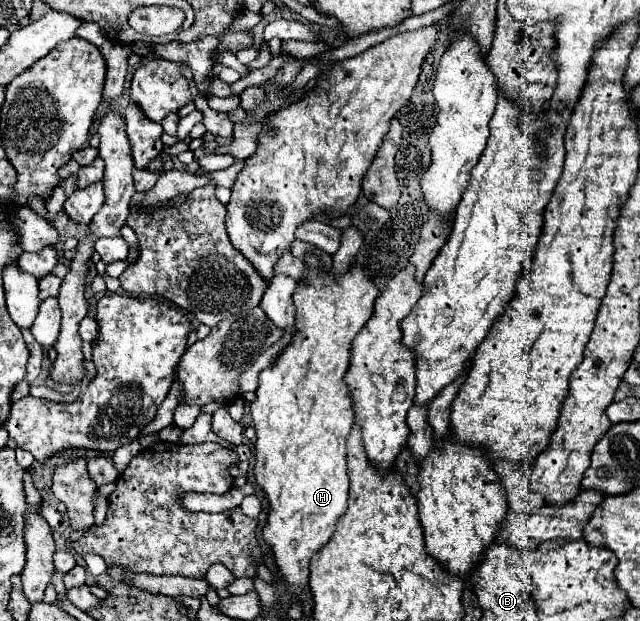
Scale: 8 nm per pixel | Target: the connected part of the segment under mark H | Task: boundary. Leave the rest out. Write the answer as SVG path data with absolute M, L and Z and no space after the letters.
M306 255L306 275L294 291L296 323L292 331L292 341L282 349L276 363L260 373L260 387L256 389L256 399L250 403L254 429L256 429L256 465L254 475L260 489L264 489L270 501L270 513L264 527L264 541L272 547L276 565L284 579L288 581L292 599L308 587L308 563L312 555L328 543L334 533L338 517L348 507L348 473L346 473L346 437L354 423L352 397L344 381L352 339L372 317L374 299L378 297L378 287L370 281L366 271L352 263L346 273L334 275L316 255Z

